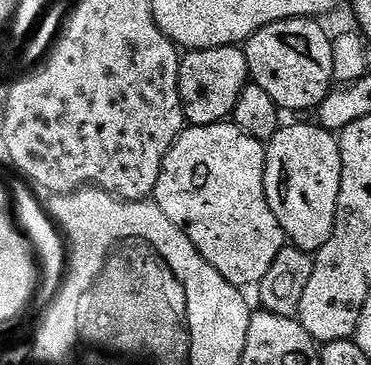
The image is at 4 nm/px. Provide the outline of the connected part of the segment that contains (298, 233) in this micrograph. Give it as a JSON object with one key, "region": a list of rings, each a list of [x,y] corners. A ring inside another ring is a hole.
{"region":[[[315,122],[291,124],[288,128],[287,125],[280,127],[279,131],[270,137],[270,140],[266,145],[265,182],[269,189],[271,209],[277,222],[281,222],[284,237],[301,251],[314,254],[321,246],[325,246],[325,242],[329,242],[335,225],[337,198],[341,190],[341,150],[336,133],[320,128]]]}

